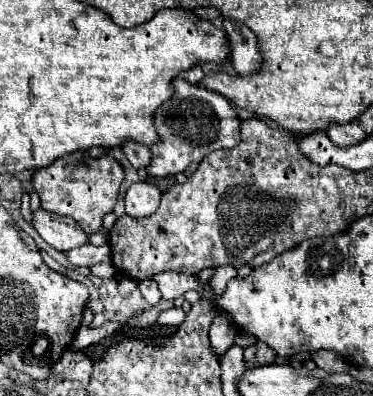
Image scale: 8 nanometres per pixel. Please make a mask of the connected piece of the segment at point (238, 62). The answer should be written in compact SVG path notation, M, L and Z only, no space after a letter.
M223 19L223 27L231 41L231 63L237 75L259 73L263 57L259 53L259 43L255 33L247 29L247 25L243 25L241 21L231 21L231 19Z

